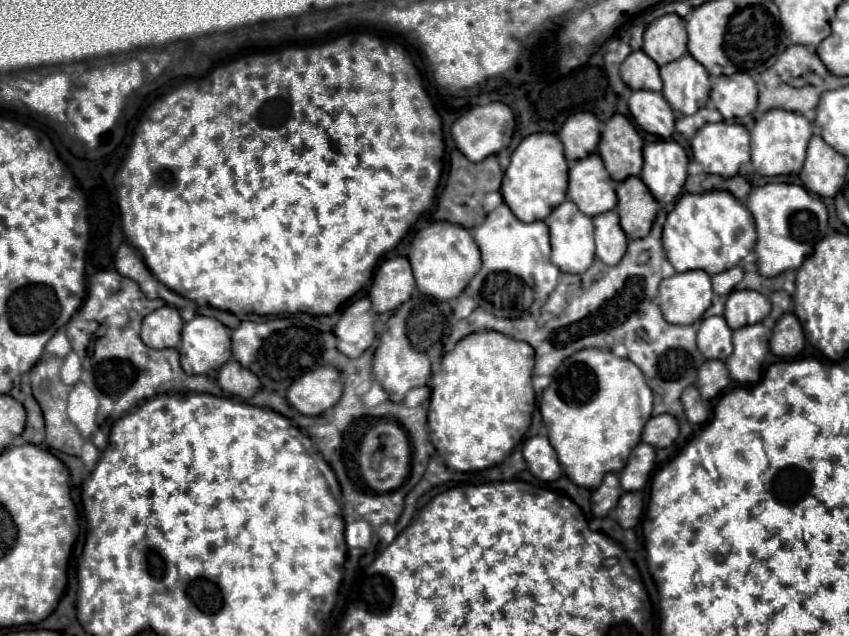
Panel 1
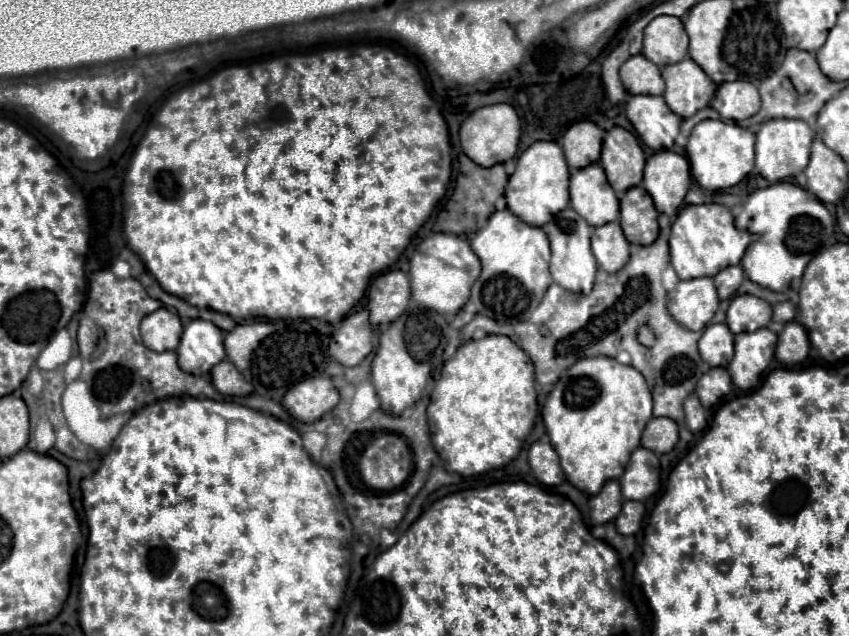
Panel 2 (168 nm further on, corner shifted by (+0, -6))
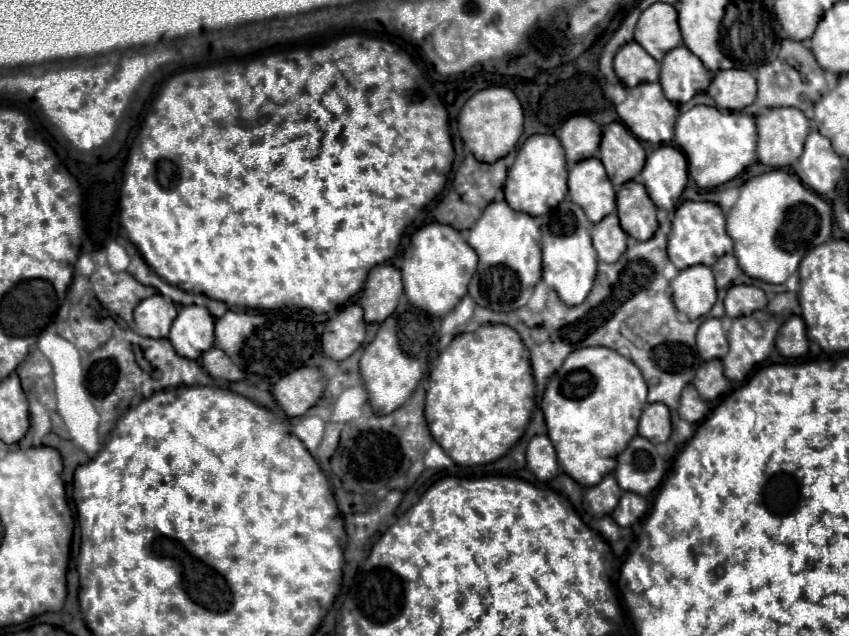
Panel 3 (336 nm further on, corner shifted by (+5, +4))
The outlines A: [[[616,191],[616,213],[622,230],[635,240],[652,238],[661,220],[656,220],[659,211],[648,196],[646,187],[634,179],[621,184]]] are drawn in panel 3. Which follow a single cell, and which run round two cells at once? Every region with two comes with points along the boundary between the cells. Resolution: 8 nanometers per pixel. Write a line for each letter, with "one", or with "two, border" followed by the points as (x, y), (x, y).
A: one

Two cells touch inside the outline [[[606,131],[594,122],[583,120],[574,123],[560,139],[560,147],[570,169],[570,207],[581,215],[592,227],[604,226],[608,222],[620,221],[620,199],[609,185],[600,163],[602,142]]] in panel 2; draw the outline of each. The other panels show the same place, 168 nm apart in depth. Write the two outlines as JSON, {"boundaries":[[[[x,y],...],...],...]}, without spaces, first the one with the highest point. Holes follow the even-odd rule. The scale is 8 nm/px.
{"boundaries":[[[[587,120],[578,121],[568,128],[559,141],[568,169],[584,169],[600,163],[605,134],[606,131]]],[[[601,163],[584,169],[570,171],[570,207],[581,215],[592,227],[604,226],[608,222],[620,221],[620,199],[614,188],[609,185]]]]}

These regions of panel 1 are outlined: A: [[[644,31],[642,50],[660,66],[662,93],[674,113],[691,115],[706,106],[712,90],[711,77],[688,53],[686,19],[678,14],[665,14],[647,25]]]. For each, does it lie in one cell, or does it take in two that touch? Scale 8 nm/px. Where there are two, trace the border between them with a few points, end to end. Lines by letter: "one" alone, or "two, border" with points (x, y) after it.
A: two, border (687, 53), (668, 61), (660, 67)

